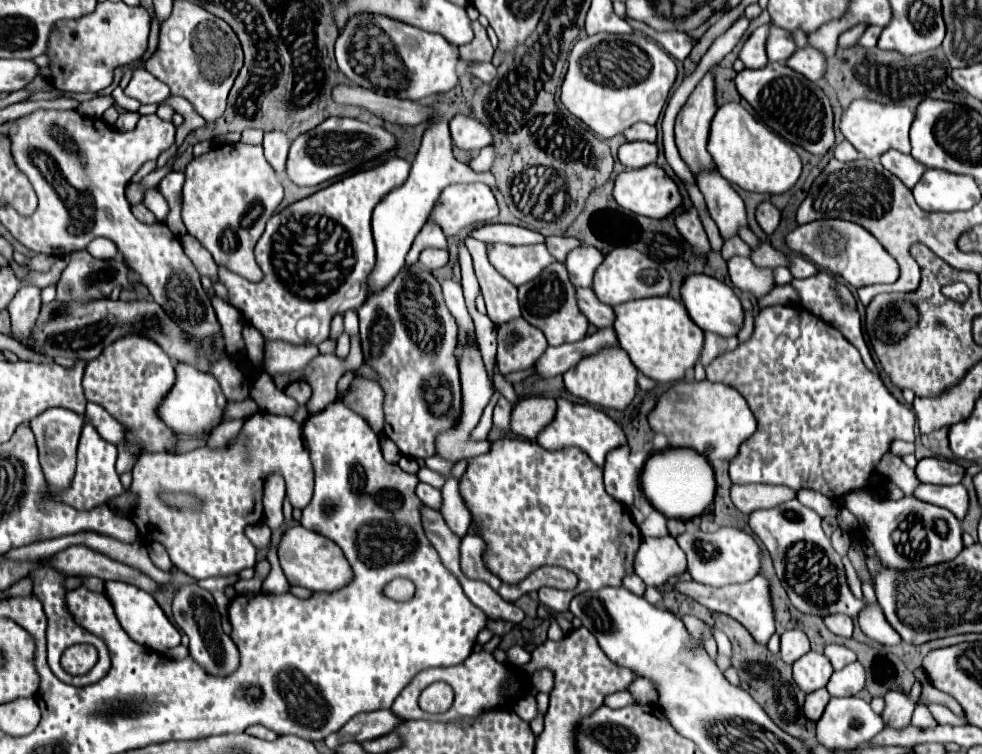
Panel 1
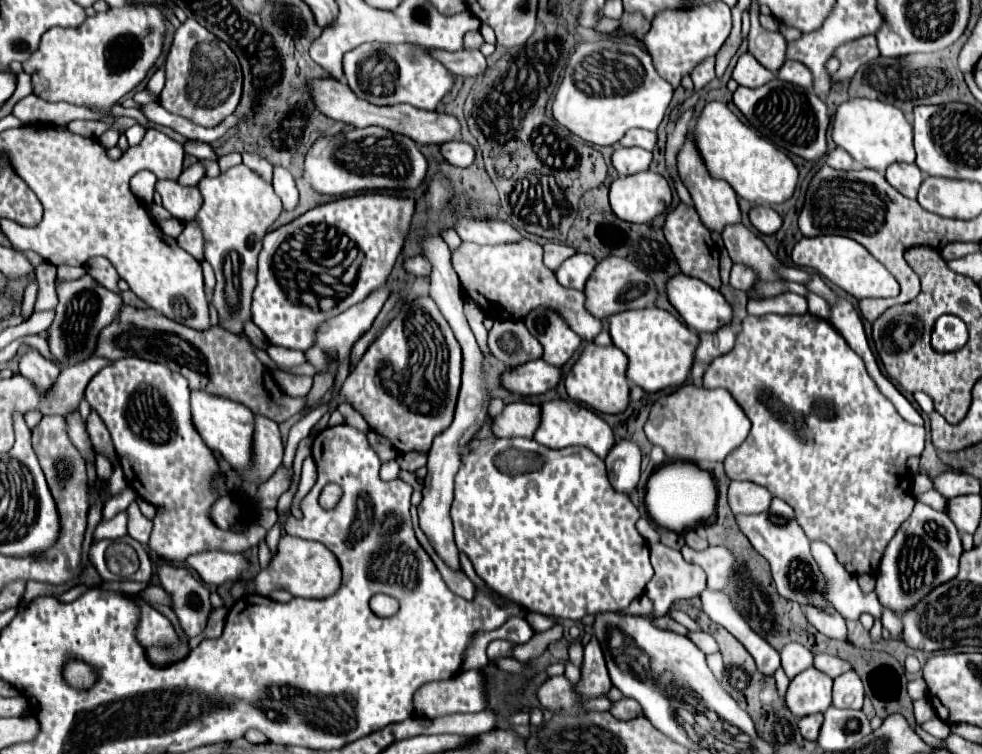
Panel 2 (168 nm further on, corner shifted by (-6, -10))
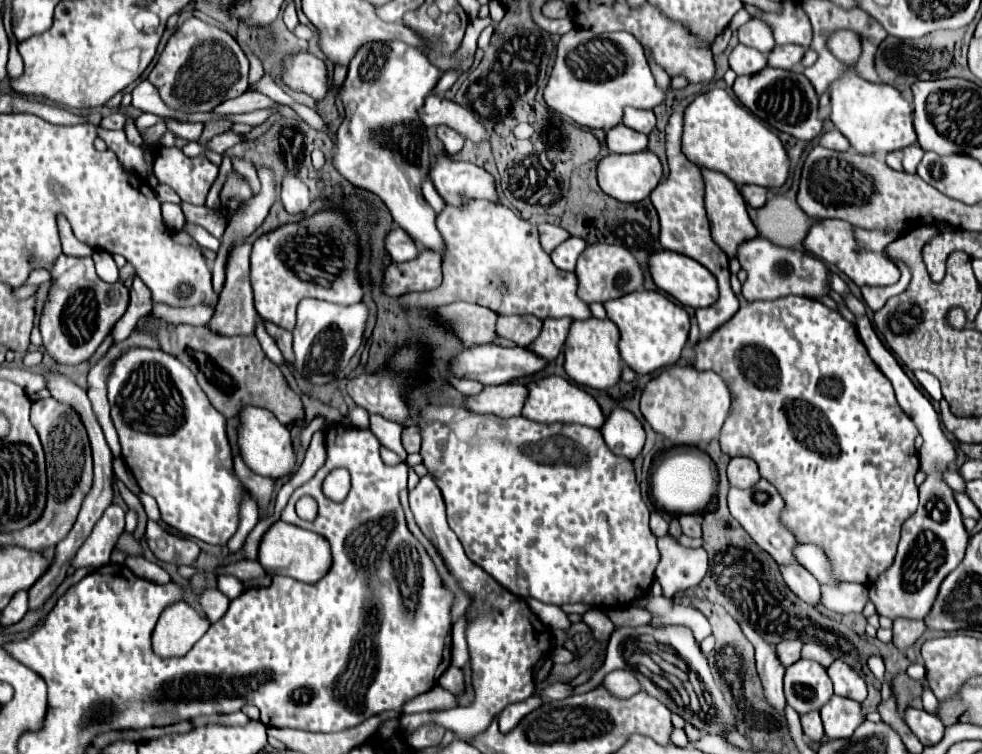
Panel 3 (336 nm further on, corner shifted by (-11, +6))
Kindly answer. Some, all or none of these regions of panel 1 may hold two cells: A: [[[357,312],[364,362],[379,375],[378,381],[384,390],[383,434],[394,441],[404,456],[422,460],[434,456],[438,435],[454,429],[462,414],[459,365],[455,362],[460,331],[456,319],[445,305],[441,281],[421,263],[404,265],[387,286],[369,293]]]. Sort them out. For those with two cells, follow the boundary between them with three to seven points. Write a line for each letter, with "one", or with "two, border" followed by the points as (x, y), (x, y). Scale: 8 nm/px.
A: one

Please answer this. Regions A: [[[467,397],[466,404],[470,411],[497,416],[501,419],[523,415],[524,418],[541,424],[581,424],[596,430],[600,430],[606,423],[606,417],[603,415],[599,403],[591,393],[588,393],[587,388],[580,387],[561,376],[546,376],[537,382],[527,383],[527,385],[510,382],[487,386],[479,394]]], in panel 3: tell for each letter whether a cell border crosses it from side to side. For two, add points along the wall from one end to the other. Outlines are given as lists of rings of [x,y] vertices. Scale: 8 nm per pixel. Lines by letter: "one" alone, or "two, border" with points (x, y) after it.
A: two, border (526, 385), (527, 397), (521, 410), (522, 414)

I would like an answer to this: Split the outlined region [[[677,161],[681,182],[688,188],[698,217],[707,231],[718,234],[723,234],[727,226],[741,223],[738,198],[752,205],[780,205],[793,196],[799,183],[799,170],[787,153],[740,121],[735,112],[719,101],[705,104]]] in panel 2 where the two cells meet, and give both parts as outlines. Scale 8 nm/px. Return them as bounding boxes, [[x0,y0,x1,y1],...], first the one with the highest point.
[[690,102,799,206],[677,132,741,234]]

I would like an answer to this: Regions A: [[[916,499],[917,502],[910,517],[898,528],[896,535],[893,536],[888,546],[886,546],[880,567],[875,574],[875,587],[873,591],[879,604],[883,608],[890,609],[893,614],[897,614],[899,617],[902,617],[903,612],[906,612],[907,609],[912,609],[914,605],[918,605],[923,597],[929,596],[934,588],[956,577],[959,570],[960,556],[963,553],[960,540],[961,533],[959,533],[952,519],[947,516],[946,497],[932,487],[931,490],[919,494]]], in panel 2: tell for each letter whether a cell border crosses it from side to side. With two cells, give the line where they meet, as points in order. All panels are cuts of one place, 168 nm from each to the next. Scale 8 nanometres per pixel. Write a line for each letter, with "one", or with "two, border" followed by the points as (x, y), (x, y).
A: two, border (917, 501), (919, 500), (933, 509), (946, 513)

